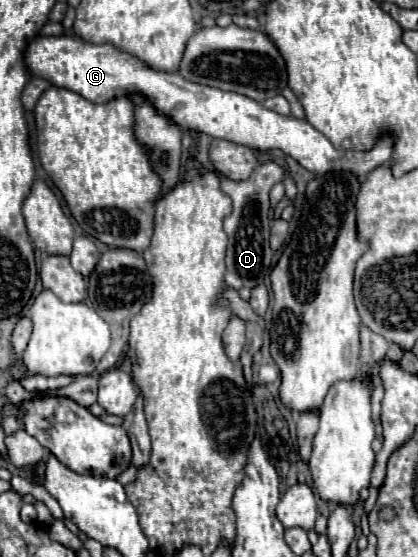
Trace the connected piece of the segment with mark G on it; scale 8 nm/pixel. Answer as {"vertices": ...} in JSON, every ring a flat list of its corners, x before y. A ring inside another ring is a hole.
{"vertices":[[65,34,63,36,37,36,37,38,33,38,33,42,29,42,29,46,25,46,25,66,29,66,29,74,45,78,47,82,51,82,55,86,73,90,73,92,81,94,83,98,87,98,91,102,107,102,115,96,127,96,129,92,141,92,143,96,147,96,155,104,155,108,159,112,171,116,183,128,193,128,193,130,203,132,211,138,231,140,231,142,237,142,237,144,245,144,249,148,259,148,259,150,279,148,287,156,295,158,303,168,307,168,309,172,313,172,317,176,333,172,333,170,347,170,347,172,353,172,357,176,365,176,371,170,383,166,391,158,391,146,393,146,391,136,383,136,381,142,367,152,337,150,307,120,297,120,293,116,281,116,277,112,267,110,263,104,259,104,251,98,245,98,241,94,233,94,233,92,225,92,225,90,217,90,217,88,211,88,211,86,201,86,197,82,189,82,189,80,181,78,181,74,157,72,157,70,149,68,147,64,143,64,141,60,133,58,131,54,117,50,115,46,109,46,109,44,89,44,89,42,79,40,77,36,65,36]]}

